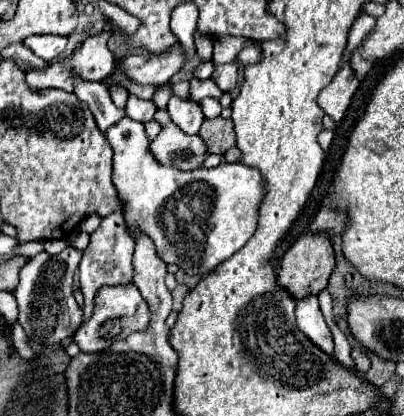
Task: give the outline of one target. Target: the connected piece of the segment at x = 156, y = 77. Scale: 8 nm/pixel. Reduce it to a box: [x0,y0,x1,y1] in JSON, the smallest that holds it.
[122,42,186,86]

